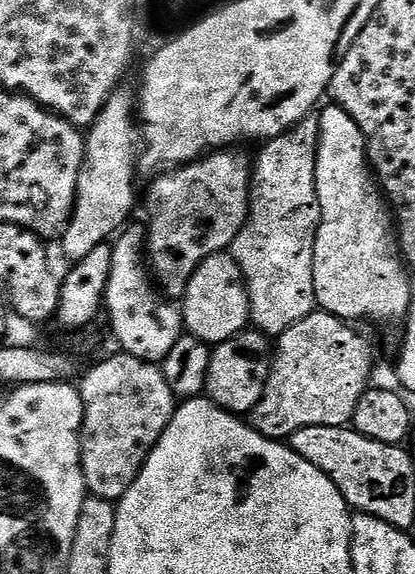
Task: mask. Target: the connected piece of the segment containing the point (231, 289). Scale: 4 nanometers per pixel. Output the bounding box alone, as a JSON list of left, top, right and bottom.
[182,252,249,346]

